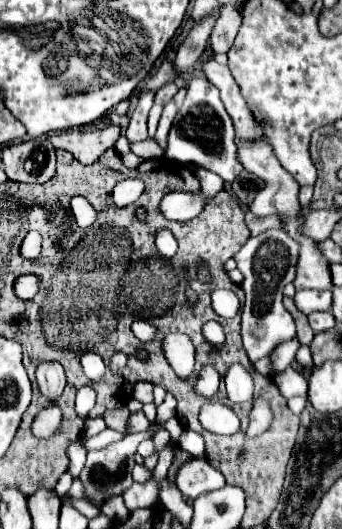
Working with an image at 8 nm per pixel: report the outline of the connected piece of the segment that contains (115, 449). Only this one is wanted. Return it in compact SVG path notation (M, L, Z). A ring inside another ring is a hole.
M175 417L163 424L151 425L147 430L141 432L141 434L127 434L123 440L119 440L119 442L115 442L115 444L109 444L109 446L103 448L103 450L87 452L85 468L83 468L83 472L79 474L79 478L81 478L83 484L85 484L87 498L89 498L89 500L107 500L107 498L119 496L123 490L127 490L127 488L133 484L131 470L133 470L133 466L135 466L135 454L137 454L139 442L145 440L145 438L152 438L159 429L168 430L172 442L177 442L179 436L183 432L183 427L181 426L179 419Z

